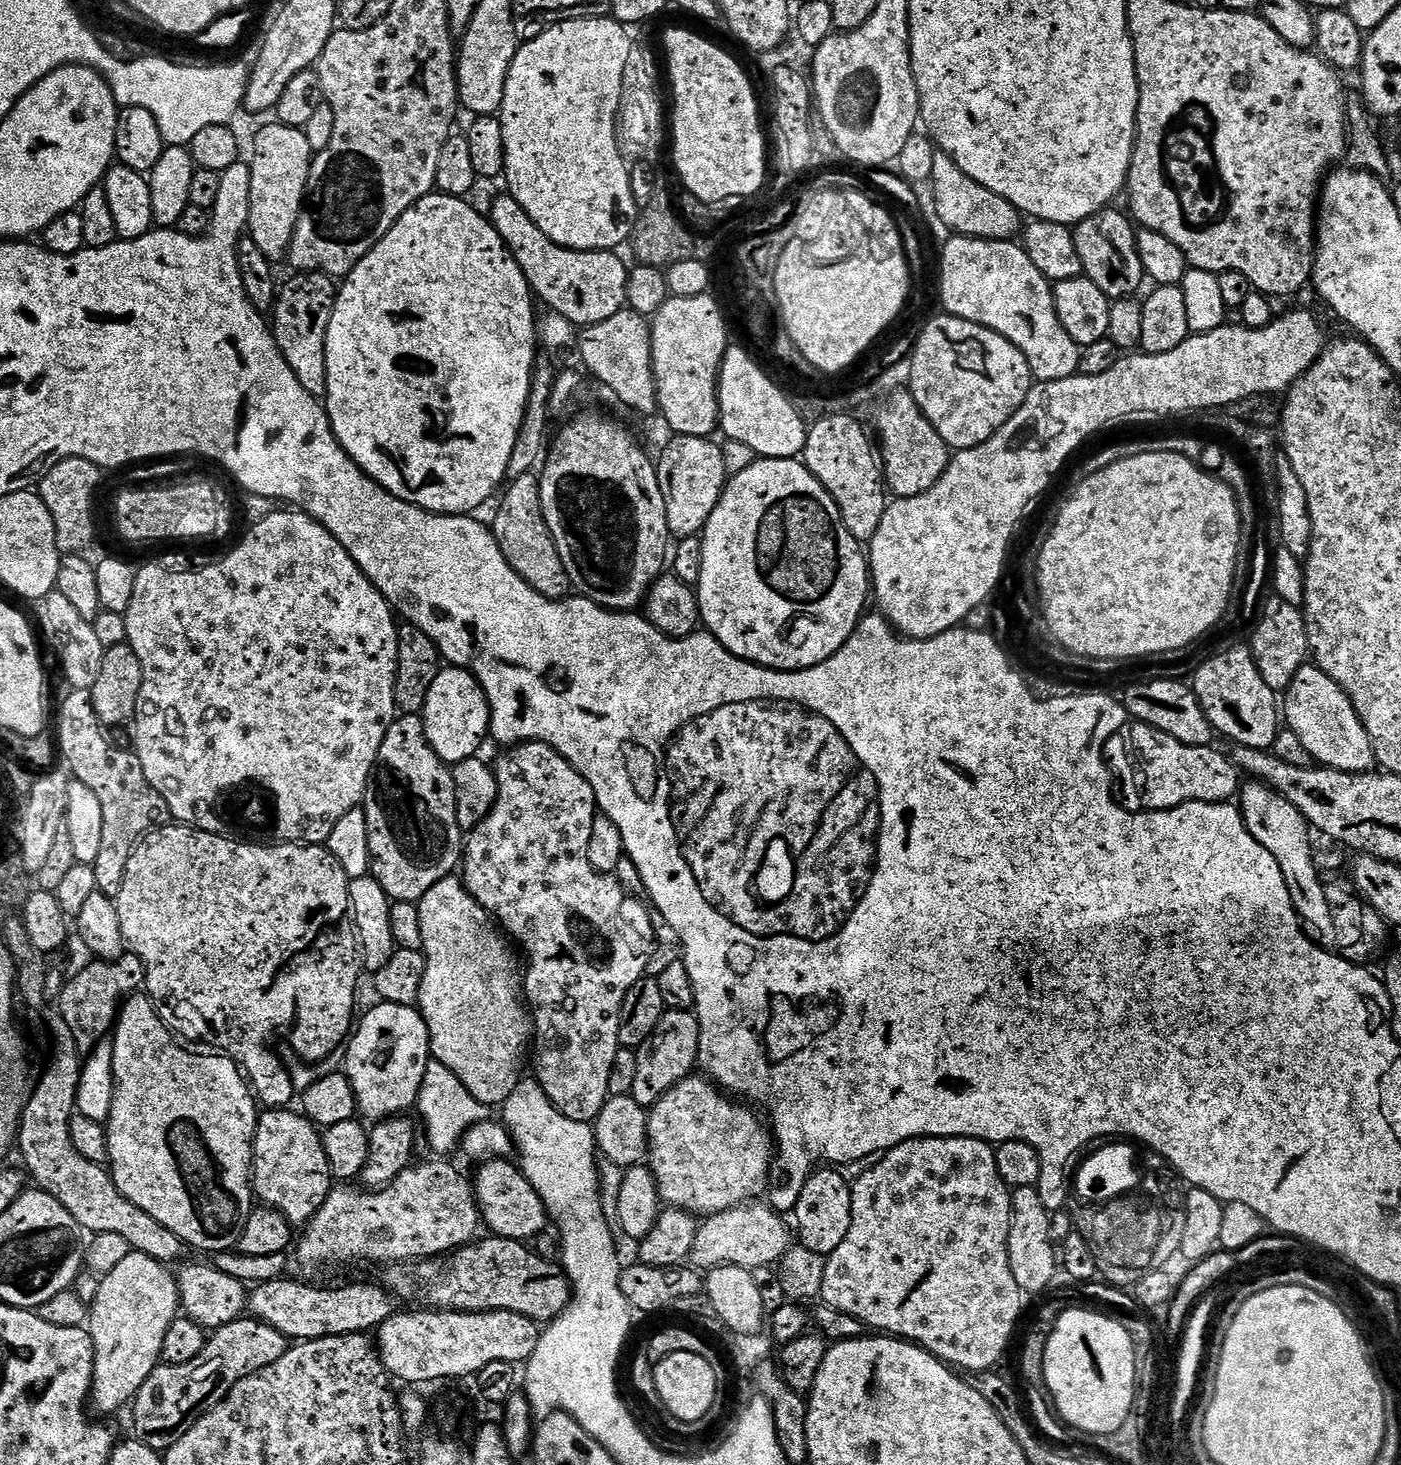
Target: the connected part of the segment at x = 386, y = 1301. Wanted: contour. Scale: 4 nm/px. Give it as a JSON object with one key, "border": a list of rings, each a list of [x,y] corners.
{"border":[[[288,1279],[255,1285],[248,1297],[248,1308],[255,1319],[274,1326],[274,1330],[288,1337],[289,1341],[368,1334],[394,1315],[394,1297],[379,1283],[348,1284],[345,1288],[311,1288],[308,1284]]]}

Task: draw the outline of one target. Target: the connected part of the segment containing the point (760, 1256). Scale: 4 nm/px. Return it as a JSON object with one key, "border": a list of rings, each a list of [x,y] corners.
{"border":[[[745,1202],[731,1208],[725,1212],[719,1212],[713,1216],[707,1217],[699,1225],[694,1238],[694,1246],[690,1257],[691,1267],[697,1270],[711,1270],[714,1268],[725,1268],[727,1264],[730,1266],[738,1266],[749,1270],[757,1270],[756,1268],[768,1268],[779,1265],[780,1260],[789,1250],[793,1243],[794,1236],[784,1225],[785,1217],[779,1212],[775,1212],[767,1203],[764,1202]]]}

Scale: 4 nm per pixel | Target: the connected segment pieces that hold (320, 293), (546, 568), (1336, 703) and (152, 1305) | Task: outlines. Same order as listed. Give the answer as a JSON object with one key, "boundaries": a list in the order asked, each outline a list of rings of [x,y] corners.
{"boundaries":[[[[306,272],[293,275],[293,280],[283,281],[276,298],[276,307],[270,313],[270,327],[278,342],[278,350],[286,358],[294,378],[302,382],[306,390],[317,398],[327,397],[326,378],[326,330],[334,314],[338,284],[323,272]]],[[[531,471],[513,477],[503,492],[499,497],[499,500],[501,499],[500,509],[497,510],[496,517],[490,520],[492,533],[498,542],[498,550],[502,550],[502,558],[506,558],[508,565],[530,587],[538,590],[538,594],[551,600],[565,599],[573,591],[573,587],[570,582],[570,574],[566,574],[562,554],[558,554],[558,546],[546,526],[546,518],[542,514],[539,475],[535,471]]],[[[1304,663],[1294,674],[1294,682],[1282,696],[1282,716],[1287,731],[1298,734],[1317,765],[1343,772],[1370,772],[1377,767],[1370,734],[1366,734],[1350,698],[1315,663]]],[[[141,1252],[126,1254],[126,1259],[114,1266],[100,1281],[97,1296],[91,1300],[86,1325],[94,1342],[94,1370],[90,1404],[100,1412],[127,1409],[135,1400],[142,1382],[161,1363],[162,1342],[166,1330],[181,1311],[180,1285],[165,1265]]]]}

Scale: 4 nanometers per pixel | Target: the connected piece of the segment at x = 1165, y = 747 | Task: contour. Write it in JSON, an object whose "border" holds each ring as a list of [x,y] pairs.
{"border":[[[1139,722],[1127,729],[1126,736],[1136,765],[1141,809],[1163,813],[1165,808],[1190,802],[1223,804],[1231,801],[1242,787],[1242,776],[1236,765],[1225,753],[1223,756],[1215,752],[1215,747],[1186,746],[1178,738],[1170,738],[1170,734]]]}

